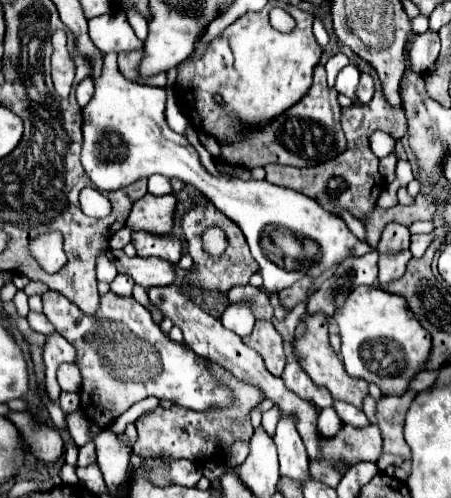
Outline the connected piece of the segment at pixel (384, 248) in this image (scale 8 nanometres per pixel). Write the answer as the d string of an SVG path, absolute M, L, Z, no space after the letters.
M388 224L388 228L384 228L384 232L382 232L378 252L394 254L394 252L408 250L408 246L410 246L410 230L402 224Z

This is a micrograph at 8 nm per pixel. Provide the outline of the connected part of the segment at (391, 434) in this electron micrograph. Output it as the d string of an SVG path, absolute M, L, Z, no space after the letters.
M406 392L402 396L382 396L382 400L376 404L376 420L384 440L382 452L400 456L404 462L410 460L410 448L402 436L402 426L404 414L414 396L416 392Z

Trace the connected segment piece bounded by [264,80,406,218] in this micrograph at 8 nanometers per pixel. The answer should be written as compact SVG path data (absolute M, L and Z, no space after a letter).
M376 80L376 94L370 104L366 106L352 106L352 108L342 108L342 130L346 134L346 150L336 156L334 160L322 162L318 166L310 168L294 168L294 166L282 166L282 164L266 164L266 180L270 184L278 184L284 188L298 190L314 200L318 200L322 206L324 204L336 204L346 210L350 210L356 218L364 216L372 204L376 204L380 192L384 190L384 180L378 172L378 158L372 154L368 146L368 136L374 130L382 130L391 133L395 140L401 139L406 133L406 116L404 110L392 108L382 92L380 92L380 82Z

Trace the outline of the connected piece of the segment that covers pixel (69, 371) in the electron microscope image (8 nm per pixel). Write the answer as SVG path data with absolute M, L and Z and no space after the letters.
M60 364L58 384L64 392L80 392L80 388L82 388L80 368L76 364Z

